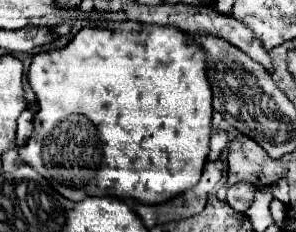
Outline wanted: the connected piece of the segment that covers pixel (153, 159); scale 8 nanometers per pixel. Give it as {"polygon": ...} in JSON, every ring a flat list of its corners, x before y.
{"polygon":[[139,21,83,27,65,47,35,53,27,77,37,97,37,113,29,145,19,147,19,157,63,197,81,201,89,195,117,195,163,203,199,181,209,153,213,91,207,79,207,53,191,33]]}

